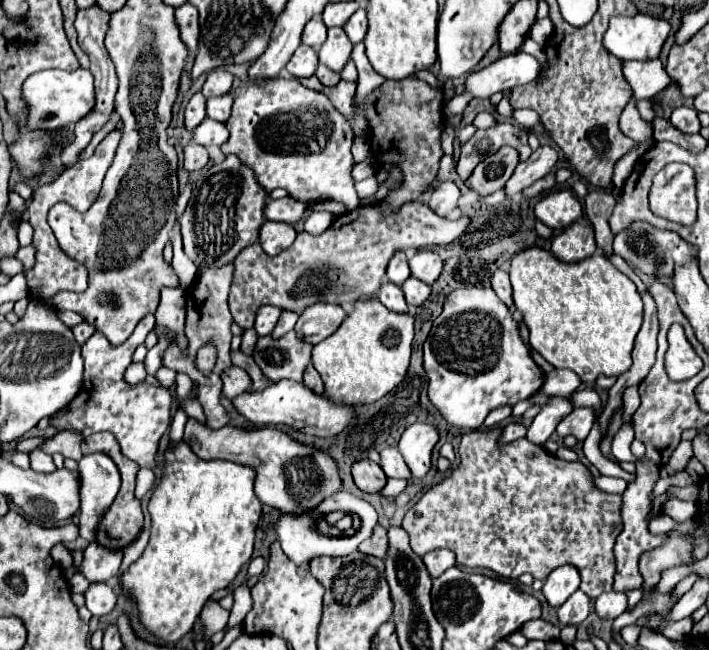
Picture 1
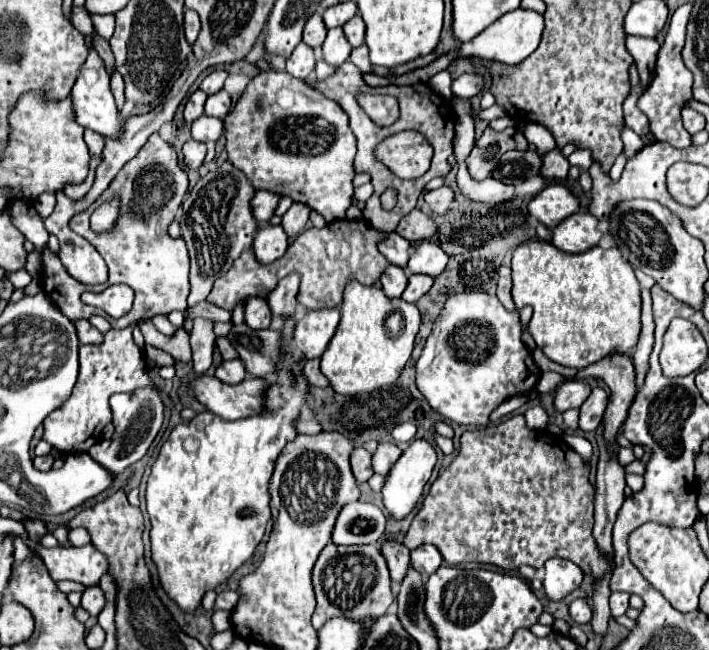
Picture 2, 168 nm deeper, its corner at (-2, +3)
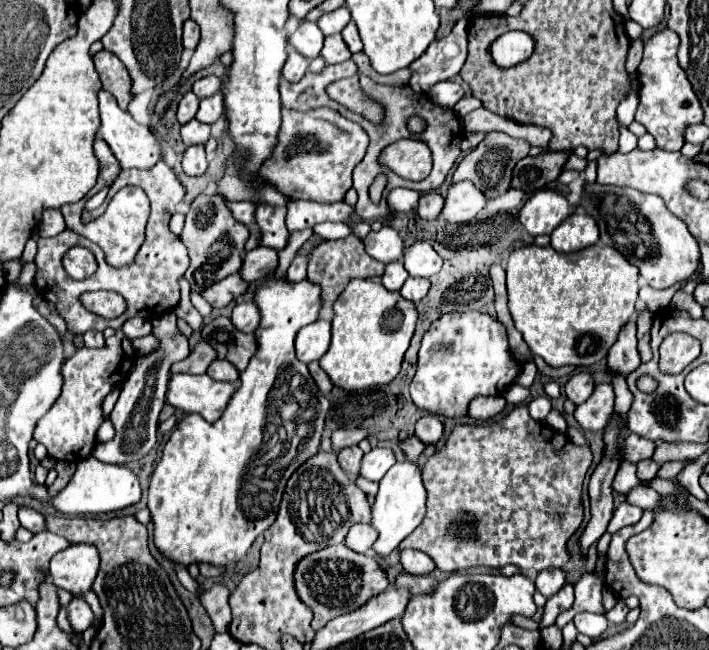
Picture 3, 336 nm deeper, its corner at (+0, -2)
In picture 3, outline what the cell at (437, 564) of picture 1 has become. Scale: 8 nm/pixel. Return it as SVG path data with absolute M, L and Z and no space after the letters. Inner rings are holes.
M401 550L401 566L405 572L417 574L417 576L431 574L437 568L435 562L421 550Z

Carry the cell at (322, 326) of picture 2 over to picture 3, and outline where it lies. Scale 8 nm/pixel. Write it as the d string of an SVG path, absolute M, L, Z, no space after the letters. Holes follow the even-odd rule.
M319 318L313 324L309 324L297 332L297 338L295 338L297 358L303 364L315 362L327 352L329 342L331 342L331 322Z

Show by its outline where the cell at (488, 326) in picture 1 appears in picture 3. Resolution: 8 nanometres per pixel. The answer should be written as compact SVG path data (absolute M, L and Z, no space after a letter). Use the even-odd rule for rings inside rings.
M469 310L463 314L451 312L451 314L443 314L441 318L437 318L423 336L421 350L419 350L419 366L411 382L411 398L415 406L421 410L427 410L431 414L441 414L445 418L461 418L461 416L467 416L469 402L475 396L501 394L507 386L513 384L519 372L521 372L521 362L517 362L511 356L509 342L507 342L507 330L497 318L485 312L477 312L477 310Z

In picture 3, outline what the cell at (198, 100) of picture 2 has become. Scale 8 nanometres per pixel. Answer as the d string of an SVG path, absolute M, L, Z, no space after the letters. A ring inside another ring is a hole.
M187 92L181 102L179 102L179 110L177 110L177 120L179 124L187 124L187 120L193 120L199 108L199 98L193 92Z

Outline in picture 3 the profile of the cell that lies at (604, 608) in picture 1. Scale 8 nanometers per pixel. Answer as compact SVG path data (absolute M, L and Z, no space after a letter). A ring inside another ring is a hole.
M617 600L617 604L605 614L607 616L607 620L609 622L613 622L613 624L621 624L623 620L625 620L625 616L627 616L627 612L629 612L629 608L627 608L627 604L625 604L625 600Z

